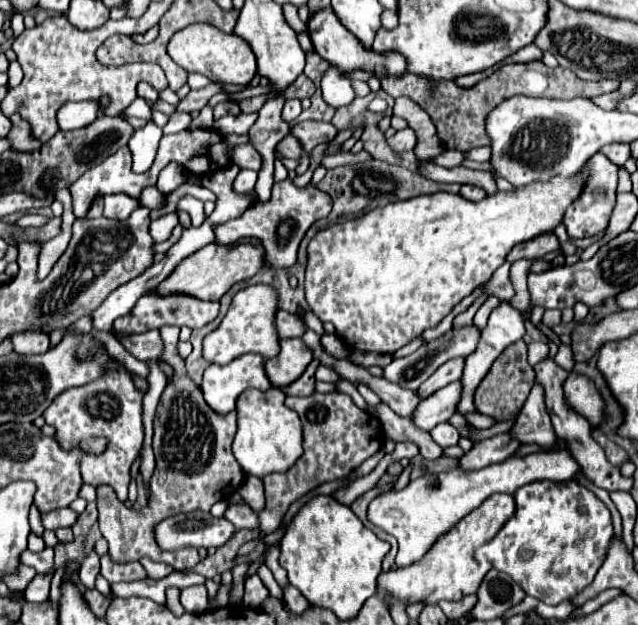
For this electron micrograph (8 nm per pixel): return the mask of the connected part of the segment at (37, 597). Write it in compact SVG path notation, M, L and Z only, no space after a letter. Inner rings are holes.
M37 575L35 581L31 581L31 585L25 589L25 599L31 603L47 603L49 583L51 583L51 575Z

